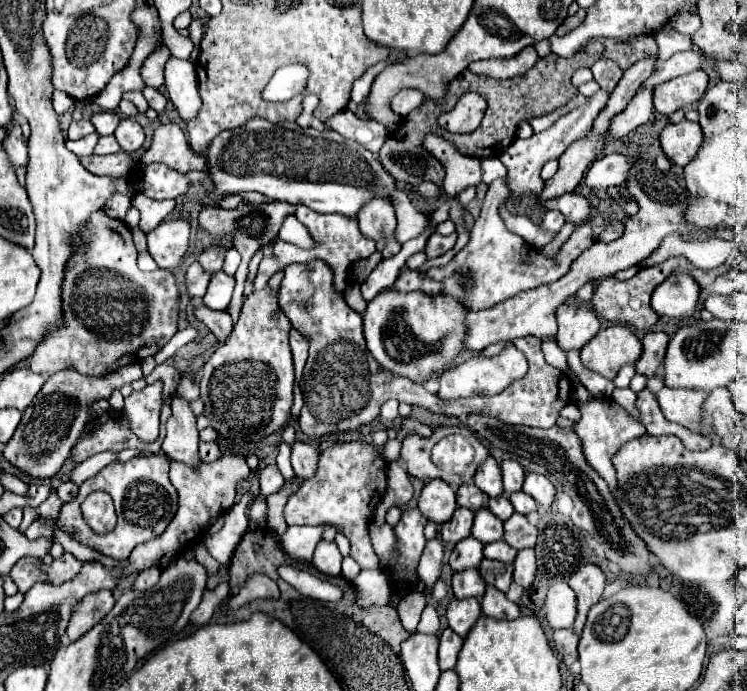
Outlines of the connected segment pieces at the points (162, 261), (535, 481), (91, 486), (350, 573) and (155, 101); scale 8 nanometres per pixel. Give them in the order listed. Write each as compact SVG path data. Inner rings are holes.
M186 219L162 221L148 235L148 251L162 269L172 269L170 263L180 263L190 241L190 223Z
M526 473L522 491L528 493L532 499L536 499L540 509L548 509L552 505L554 493L556 493L554 485L548 481L548 477L538 475L538 473Z
M140 455L140 457L130 459L126 463L110 463L110 465L106 465L96 477L84 481L80 485L80 491L72 501L62 505L62 513L60 513L60 521L58 521L60 529L74 527L74 529L78 529L80 541L84 545L96 549L102 555L108 555L108 557L114 557L114 559L126 559L136 545L146 543L146 541L162 535L164 529L168 527L170 519L176 513L178 497L176 497L176 489L172 487L170 479L168 479L168 463L170 463L170 459L164 457L164 463L166 463L166 467L154 465L154 467L142 469L142 455ZM92 491L106 491L114 499L116 515L118 515L118 523L116 523L114 531L94 533L86 525L86 521L82 517L82 511L80 511L80 505Z
M344 557L344 561L342 561L342 577L354 581L358 577L358 573L360 573L358 563L352 557Z
M145 87L143 90L143 95L147 100L149 107L157 113L162 112L166 108L168 100L157 89Z

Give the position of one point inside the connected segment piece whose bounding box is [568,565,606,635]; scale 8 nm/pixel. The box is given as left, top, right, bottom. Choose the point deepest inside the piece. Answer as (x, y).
(588, 582)

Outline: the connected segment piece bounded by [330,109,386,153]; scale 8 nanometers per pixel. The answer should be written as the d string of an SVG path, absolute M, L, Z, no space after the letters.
M344 109L342 113L336 113L330 119L330 127L336 129L342 137L348 137L356 143L362 143L368 151L378 153L382 143L386 141L386 127L374 119L360 119L354 113L350 113L348 109Z

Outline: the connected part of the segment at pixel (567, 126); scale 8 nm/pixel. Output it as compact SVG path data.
M610 91L594 93L592 97L588 97L588 103L584 103L584 105L576 107L574 111L570 111L568 115L560 117L550 129L546 129L546 131L542 131L538 135L532 135L530 139L516 139L500 155L500 161L508 169L508 183L510 183L510 189L512 189L512 199L522 199L522 197L528 197L528 195L538 195L542 191L542 187L544 187L544 181L540 179L542 165L546 161L550 161L550 159L558 159L574 141L586 137L592 131L594 119L606 107L608 97L610 97Z

